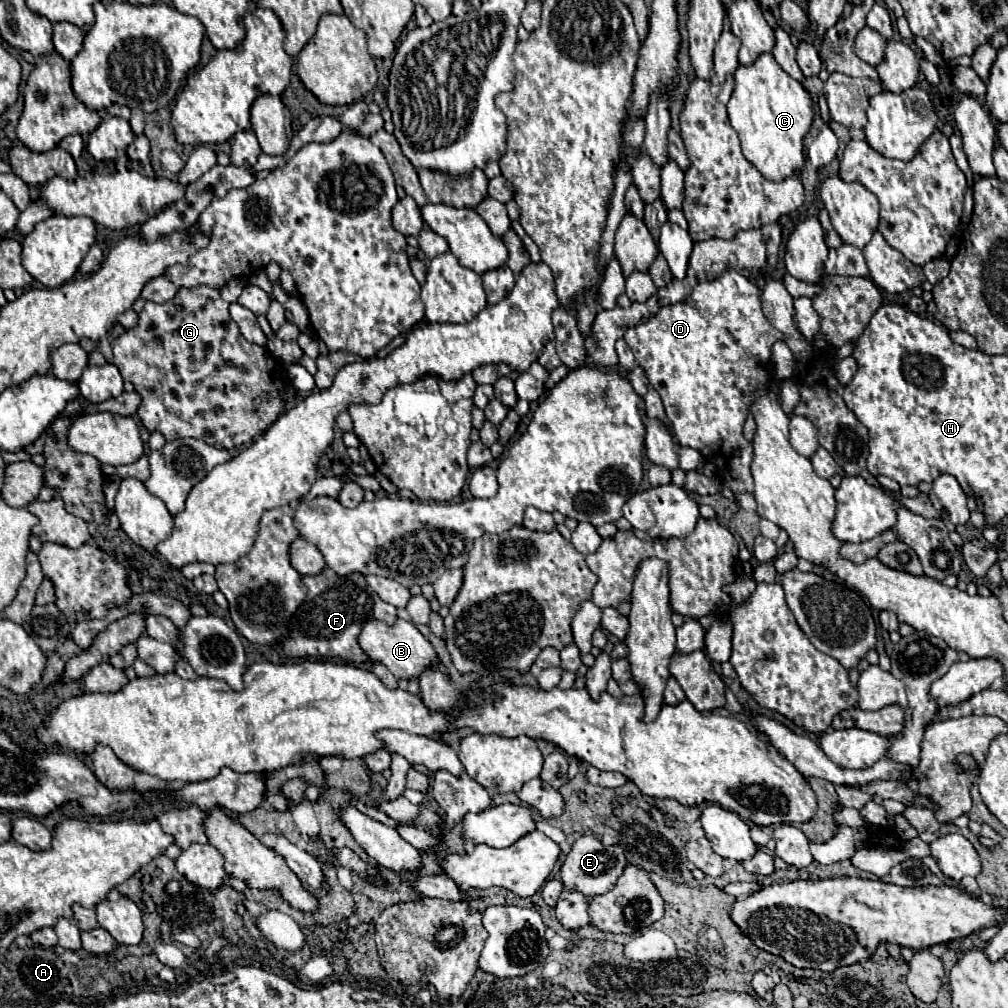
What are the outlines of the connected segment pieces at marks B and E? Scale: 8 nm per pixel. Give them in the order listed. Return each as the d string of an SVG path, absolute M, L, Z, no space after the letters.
M370 620L364 624L360 636L358 636L360 648L366 652L370 662L382 662L396 678L418 678L432 662L438 664L438 656L432 648L432 644L418 632L418 628L412 622L396 620L394 626L378 620Z
M580 836L572 844L572 850L568 852L568 856L566 856L566 860L564 860L562 868L560 868L560 874L562 874L564 888L578 890L584 896L592 898L592 896L608 892L616 884L618 876L624 872L626 866L628 866L628 862L624 858L622 846L618 846L618 844L606 846L596 836Z

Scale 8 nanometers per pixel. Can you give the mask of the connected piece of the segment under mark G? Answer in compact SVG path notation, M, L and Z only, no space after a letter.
M198 286L198 290L180 290L176 294L174 300L164 302L164 304L154 304L154 302L146 302L144 310L140 312L140 322L136 328L126 330L124 336L120 336L114 342L114 364L118 366L120 374L124 380L134 384L134 390L142 396L142 404L138 408L138 418L140 422L148 428L148 432L160 432L168 442L176 440L176 438L200 438L206 444L214 446L214 448L240 448L242 444L248 444L254 440L254 436L262 434L282 412L284 412L284 400L282 400L282 390L286 388L286 378L284 378L284 366L282 366L282 386L276 386L276 360L274 356L264 350L258 344L246 342L246 338L242 338L242 334L238 334L238 326L234 326L234 320L230 318L228 312L228 302L224 302L218 294L218 290L210 288L210 286Z

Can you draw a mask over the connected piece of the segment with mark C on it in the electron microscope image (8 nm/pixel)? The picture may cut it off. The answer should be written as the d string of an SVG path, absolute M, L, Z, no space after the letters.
M760 54L750 66L738 66L734 92L728 102L728 116L732 128L740 136L742 154L768 180L780 182L804 166L802 140L814 118L812 98L798 80L778 66L772 54Z

